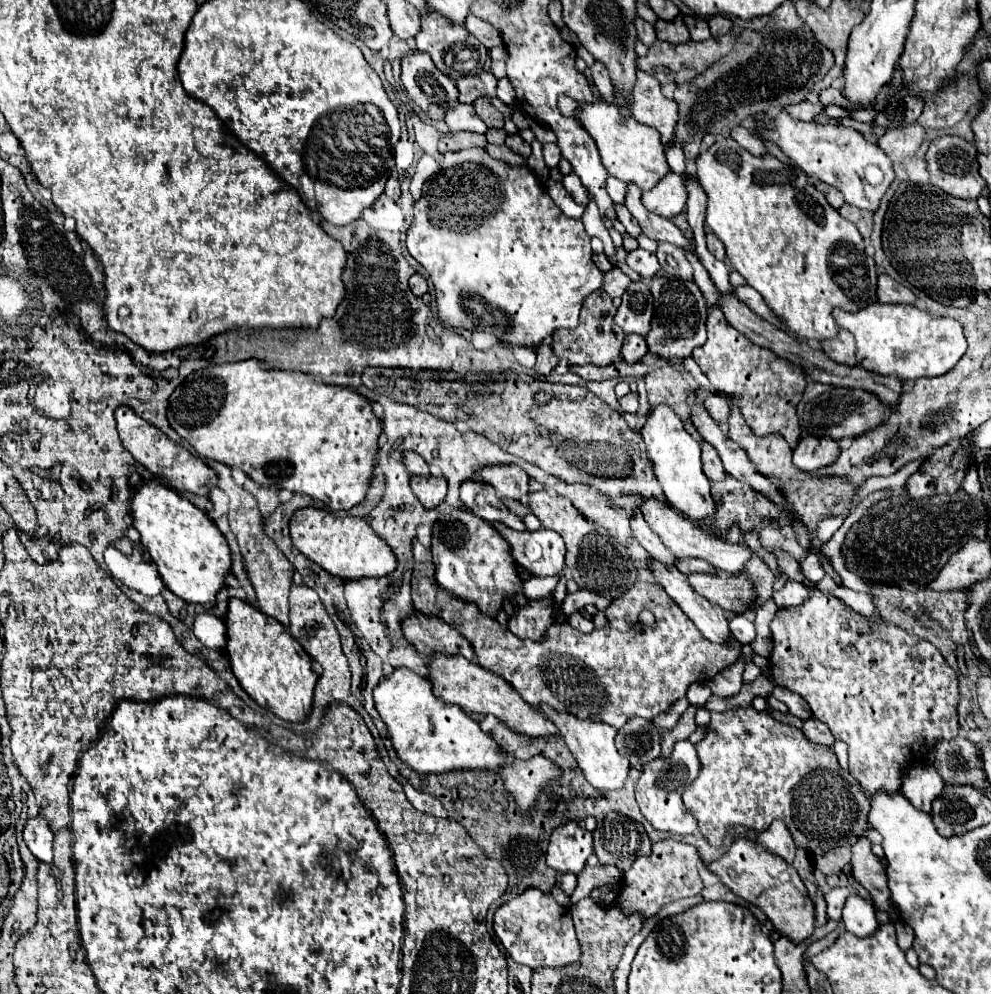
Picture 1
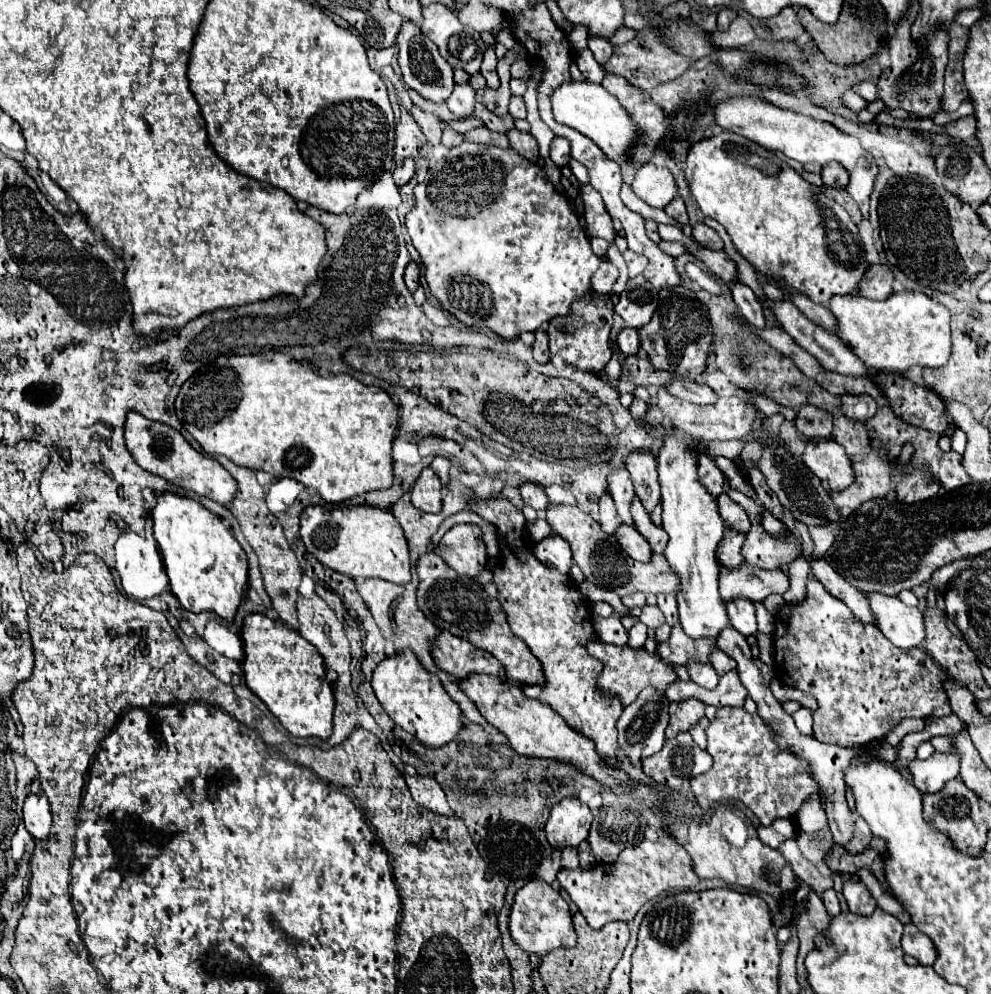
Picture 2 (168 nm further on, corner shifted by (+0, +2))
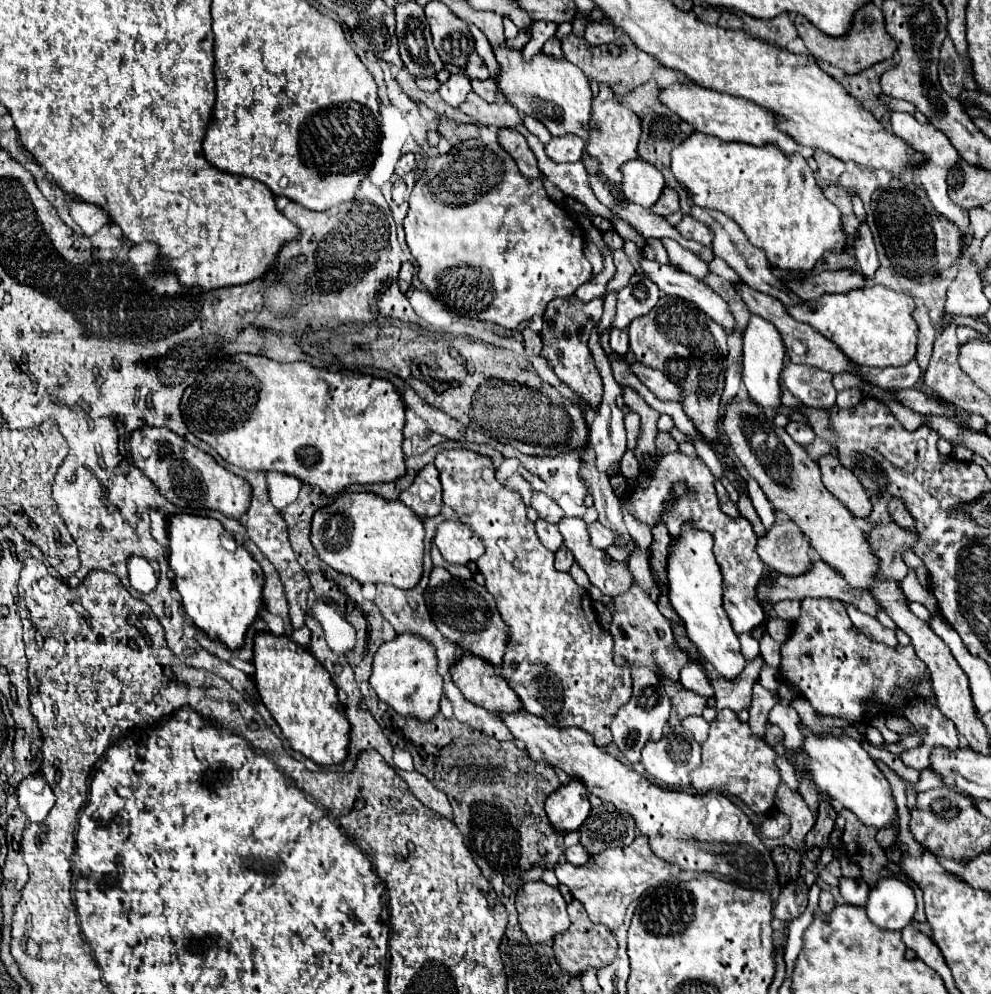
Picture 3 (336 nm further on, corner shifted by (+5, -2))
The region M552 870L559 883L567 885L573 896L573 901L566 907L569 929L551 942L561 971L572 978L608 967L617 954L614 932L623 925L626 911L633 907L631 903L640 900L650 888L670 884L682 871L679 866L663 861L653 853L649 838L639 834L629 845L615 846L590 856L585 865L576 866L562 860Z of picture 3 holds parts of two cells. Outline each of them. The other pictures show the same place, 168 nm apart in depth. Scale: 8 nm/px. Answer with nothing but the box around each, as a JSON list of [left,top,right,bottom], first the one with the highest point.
[[552,834,682,932],[552,900,617,977]]

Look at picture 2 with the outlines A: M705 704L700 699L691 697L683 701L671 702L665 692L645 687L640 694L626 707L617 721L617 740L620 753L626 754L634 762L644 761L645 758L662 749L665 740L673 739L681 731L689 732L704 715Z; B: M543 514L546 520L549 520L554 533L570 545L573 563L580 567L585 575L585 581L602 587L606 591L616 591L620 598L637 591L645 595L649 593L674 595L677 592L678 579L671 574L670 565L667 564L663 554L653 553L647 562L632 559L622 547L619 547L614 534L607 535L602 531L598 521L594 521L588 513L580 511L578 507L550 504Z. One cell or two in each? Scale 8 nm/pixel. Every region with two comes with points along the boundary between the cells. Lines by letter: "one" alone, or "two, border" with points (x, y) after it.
A: two, border (671, 702), (668, 705), (668, 721), (664, 731), (667, 737)
B: one

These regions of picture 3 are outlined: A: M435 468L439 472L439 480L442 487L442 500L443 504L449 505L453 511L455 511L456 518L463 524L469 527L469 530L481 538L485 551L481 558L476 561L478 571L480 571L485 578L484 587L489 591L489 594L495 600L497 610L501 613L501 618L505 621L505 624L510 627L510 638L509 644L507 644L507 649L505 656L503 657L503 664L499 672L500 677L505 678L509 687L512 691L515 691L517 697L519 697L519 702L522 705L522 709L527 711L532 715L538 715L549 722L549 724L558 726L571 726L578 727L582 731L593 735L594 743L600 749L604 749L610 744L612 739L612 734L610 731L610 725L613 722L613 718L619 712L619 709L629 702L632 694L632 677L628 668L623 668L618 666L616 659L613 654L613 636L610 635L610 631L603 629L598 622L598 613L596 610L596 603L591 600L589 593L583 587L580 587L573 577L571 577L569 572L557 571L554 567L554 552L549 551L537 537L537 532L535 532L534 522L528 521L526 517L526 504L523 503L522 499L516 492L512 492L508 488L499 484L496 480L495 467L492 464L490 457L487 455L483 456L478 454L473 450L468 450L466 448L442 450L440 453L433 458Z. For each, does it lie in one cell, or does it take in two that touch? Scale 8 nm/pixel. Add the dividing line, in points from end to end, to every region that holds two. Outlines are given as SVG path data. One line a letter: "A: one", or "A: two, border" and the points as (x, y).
A: one

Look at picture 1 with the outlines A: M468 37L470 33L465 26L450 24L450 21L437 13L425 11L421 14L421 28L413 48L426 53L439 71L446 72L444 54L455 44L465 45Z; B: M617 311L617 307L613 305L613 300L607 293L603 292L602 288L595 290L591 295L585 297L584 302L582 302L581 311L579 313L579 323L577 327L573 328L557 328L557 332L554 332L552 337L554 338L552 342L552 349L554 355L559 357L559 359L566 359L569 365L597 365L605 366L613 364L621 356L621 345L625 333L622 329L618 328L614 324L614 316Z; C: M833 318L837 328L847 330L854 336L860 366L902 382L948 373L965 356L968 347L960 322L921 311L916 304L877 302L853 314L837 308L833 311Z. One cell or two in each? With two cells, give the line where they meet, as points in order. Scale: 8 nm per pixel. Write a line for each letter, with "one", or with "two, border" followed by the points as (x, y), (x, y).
A: one
B: one
C: one

